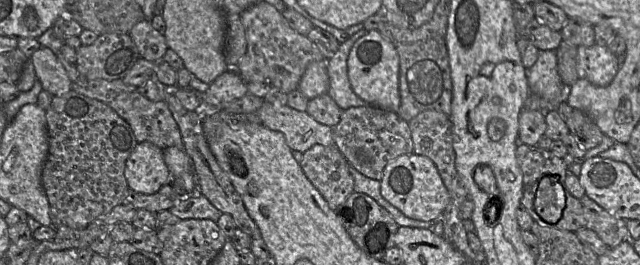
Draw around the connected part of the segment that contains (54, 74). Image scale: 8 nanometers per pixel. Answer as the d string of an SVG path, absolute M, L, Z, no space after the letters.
M41 46L30 59L43 90L55 97L62 96L71 90L71 81L67 72L52 50Z

